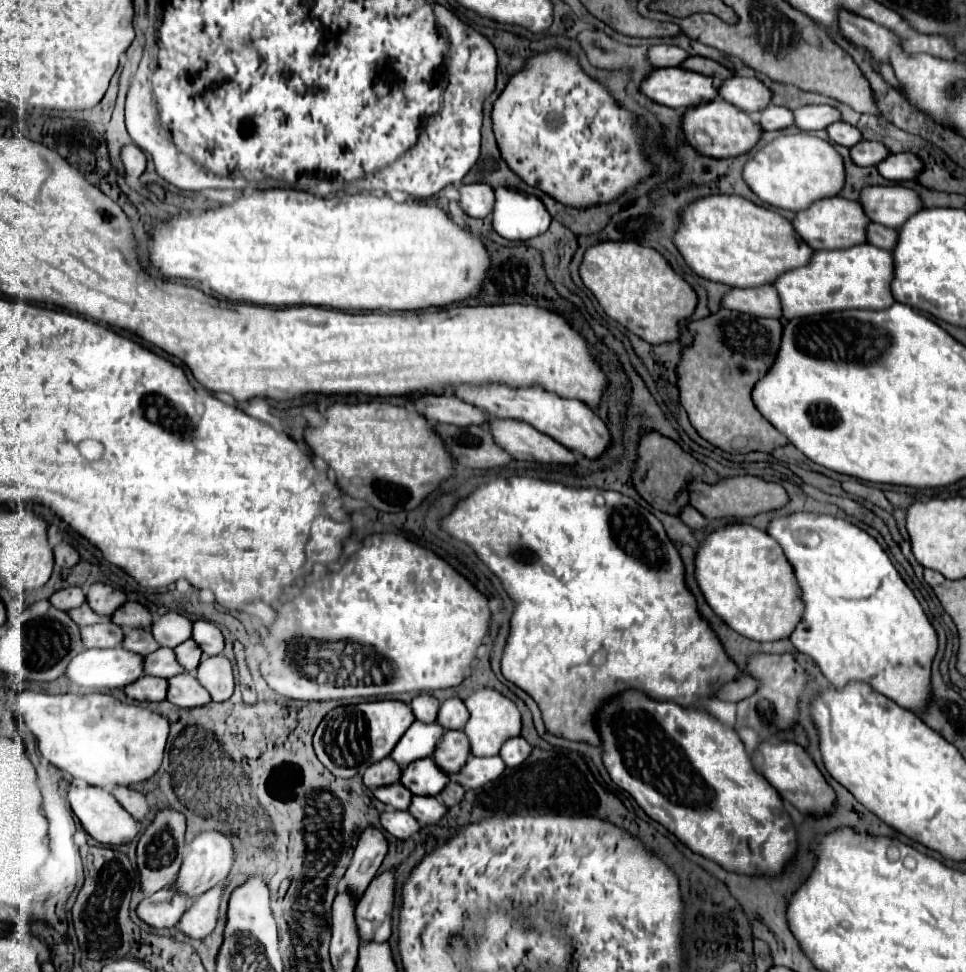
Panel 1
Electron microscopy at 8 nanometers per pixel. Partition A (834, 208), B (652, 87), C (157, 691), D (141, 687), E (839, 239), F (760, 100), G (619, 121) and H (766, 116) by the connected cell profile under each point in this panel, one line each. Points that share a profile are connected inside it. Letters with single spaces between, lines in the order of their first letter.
A E
B
C D
F
G
H

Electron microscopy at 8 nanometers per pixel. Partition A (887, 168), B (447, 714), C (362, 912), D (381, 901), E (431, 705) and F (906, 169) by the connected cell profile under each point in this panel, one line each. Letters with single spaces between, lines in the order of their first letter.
A F
B
C D
E

